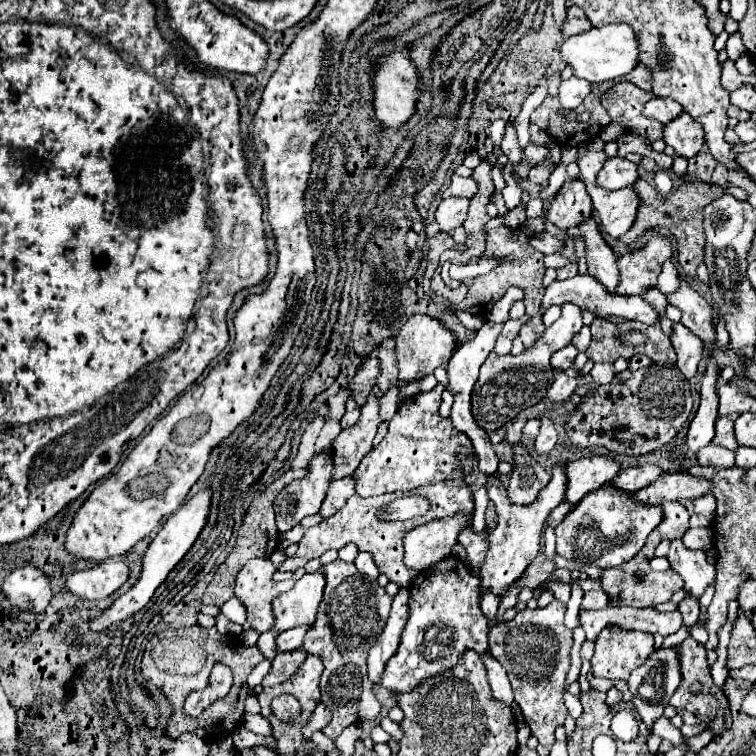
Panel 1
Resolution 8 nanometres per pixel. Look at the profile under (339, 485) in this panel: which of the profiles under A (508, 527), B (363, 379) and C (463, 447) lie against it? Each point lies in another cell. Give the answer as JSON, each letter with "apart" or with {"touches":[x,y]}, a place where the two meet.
{"A":"apart","B":"apart","C":{"touches":[355,483]}}

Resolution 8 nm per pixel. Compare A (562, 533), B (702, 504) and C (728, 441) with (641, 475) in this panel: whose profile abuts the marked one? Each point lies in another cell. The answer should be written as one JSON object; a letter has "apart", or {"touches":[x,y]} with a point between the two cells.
{"A":{"touches":[619,489]},"B":"apart","C":"apart"}

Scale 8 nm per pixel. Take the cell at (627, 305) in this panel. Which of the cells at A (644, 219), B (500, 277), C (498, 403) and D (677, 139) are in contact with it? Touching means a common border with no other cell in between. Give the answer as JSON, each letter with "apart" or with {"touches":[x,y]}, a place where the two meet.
{"A":"apart","B":{"touches":[541,301]},"C":{"touches":[573,303]},"D":"apart"}

